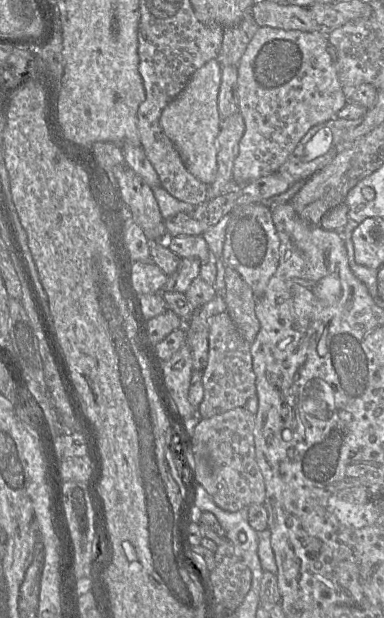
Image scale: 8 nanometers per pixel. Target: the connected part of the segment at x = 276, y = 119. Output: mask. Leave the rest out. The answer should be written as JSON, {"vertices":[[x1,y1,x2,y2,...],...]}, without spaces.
{"vertices":[[259,27,252,40,249,42,246,51,244,52,238,68,238,108,241,113,245,131,239,142,239,150,233,164,233,182,236,186,242,186,252,182,258,178,274,174,278,171,281,165,286,161,289,155,296,148,300,140,305,134,315,125,324,123,328,120,337,118,337,113,347,103,347,96,340,84,337,69,334,61,327,51,329,40,327,31,320,29,314,32,303,32,299,30,283,30,272,27]]}

